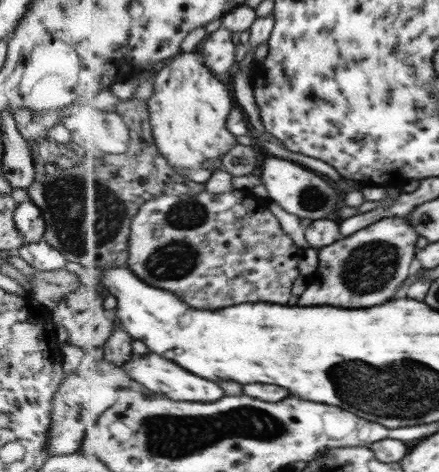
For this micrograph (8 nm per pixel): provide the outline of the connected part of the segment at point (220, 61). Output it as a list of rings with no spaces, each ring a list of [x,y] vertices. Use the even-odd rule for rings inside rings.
[[[224,27],[206,35],[202,46],[205,64],[216,74],[228,73],[236,63],[236,45],[232,32]]]

